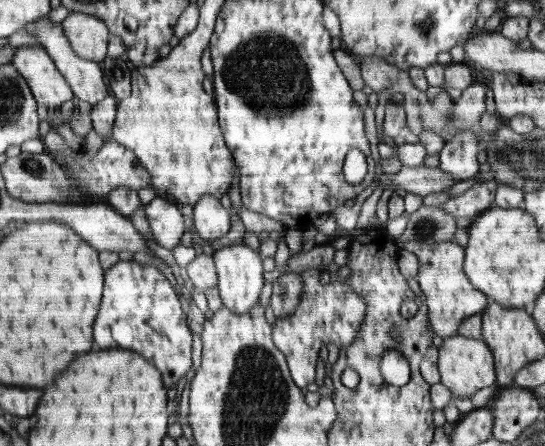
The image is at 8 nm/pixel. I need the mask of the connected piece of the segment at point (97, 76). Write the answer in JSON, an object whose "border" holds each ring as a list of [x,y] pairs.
{"border":[[[43,17],[39,21],[25,25],[25,30],[31,36],[37,37],[37,44],[48,51],[49,56],[54,59],[56,66],[70,83],[74,94],[81,100],[85,100],[93,106],[99,104],[105,97],[111,94],[109,88],[103,82],[104,69],[100,66],[100,63],[93,62],[92,59],[81,58],[72,49],[72,45],[68,41],[61,23],[53,23],[48,17]]]}

